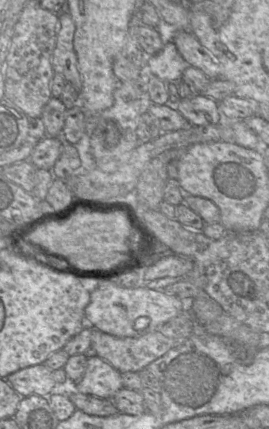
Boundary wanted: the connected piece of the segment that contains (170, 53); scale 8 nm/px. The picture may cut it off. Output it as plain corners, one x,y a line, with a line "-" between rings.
173,42
165,43
158,53
149,56
147,65
151,74
165,82
182,79
184,70
190,66

